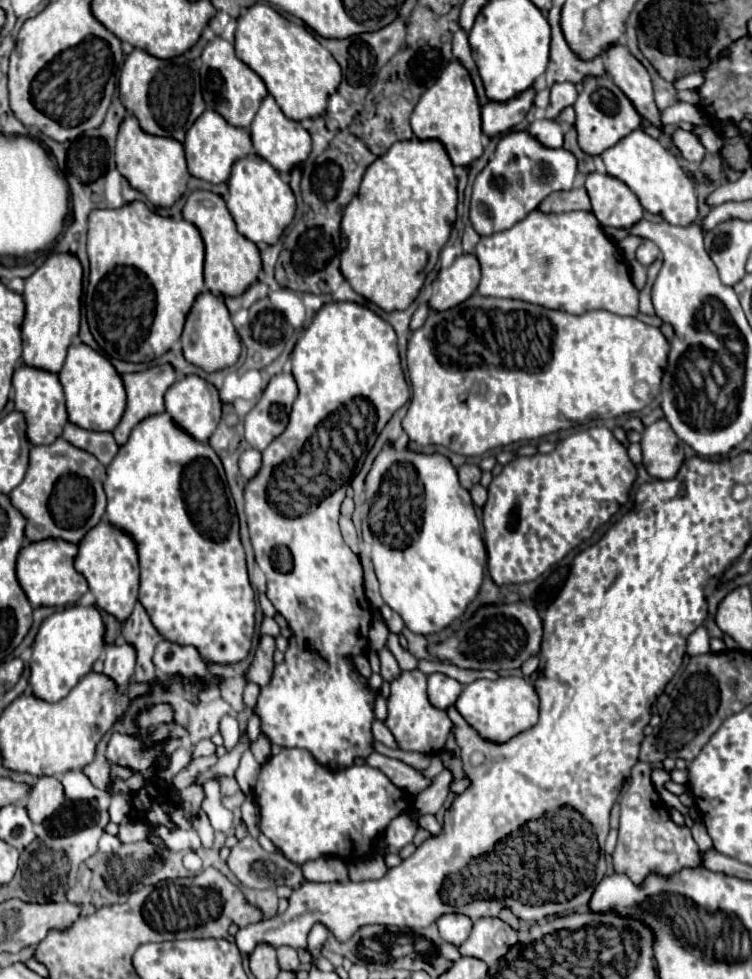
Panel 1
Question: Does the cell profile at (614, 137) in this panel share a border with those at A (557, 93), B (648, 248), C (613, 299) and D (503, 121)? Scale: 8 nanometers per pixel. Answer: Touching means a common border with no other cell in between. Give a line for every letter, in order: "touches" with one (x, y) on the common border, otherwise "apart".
A: touches (577, 96)
B: apart
C: apart
D: apart

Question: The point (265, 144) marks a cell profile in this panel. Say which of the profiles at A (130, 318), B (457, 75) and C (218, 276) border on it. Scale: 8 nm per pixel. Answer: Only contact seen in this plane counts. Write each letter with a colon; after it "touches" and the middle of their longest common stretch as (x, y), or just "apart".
A: apart
B: apart
C: apart

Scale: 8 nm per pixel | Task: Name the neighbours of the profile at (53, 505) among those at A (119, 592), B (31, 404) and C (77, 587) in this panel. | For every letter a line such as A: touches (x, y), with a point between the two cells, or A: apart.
A: touches (89, 530)
B: touches (46, 444)
C: touches (53, 538)

